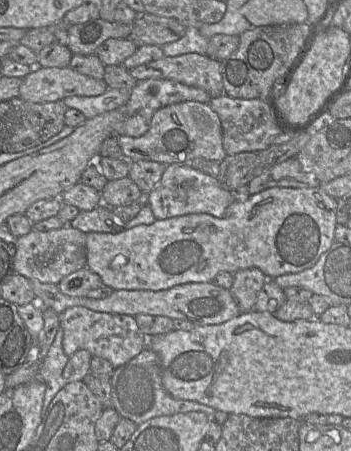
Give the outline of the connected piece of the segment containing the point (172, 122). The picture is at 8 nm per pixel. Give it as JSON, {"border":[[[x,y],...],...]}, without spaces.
{"border":[[[186,101],[157,110],[148,131],[140,137],[118,137],[123,158],[128,161],[152,160],[165,165],[185,163],[196,158],[221,162],[227,156],[223,148],[220,118],[209,103]]]}

